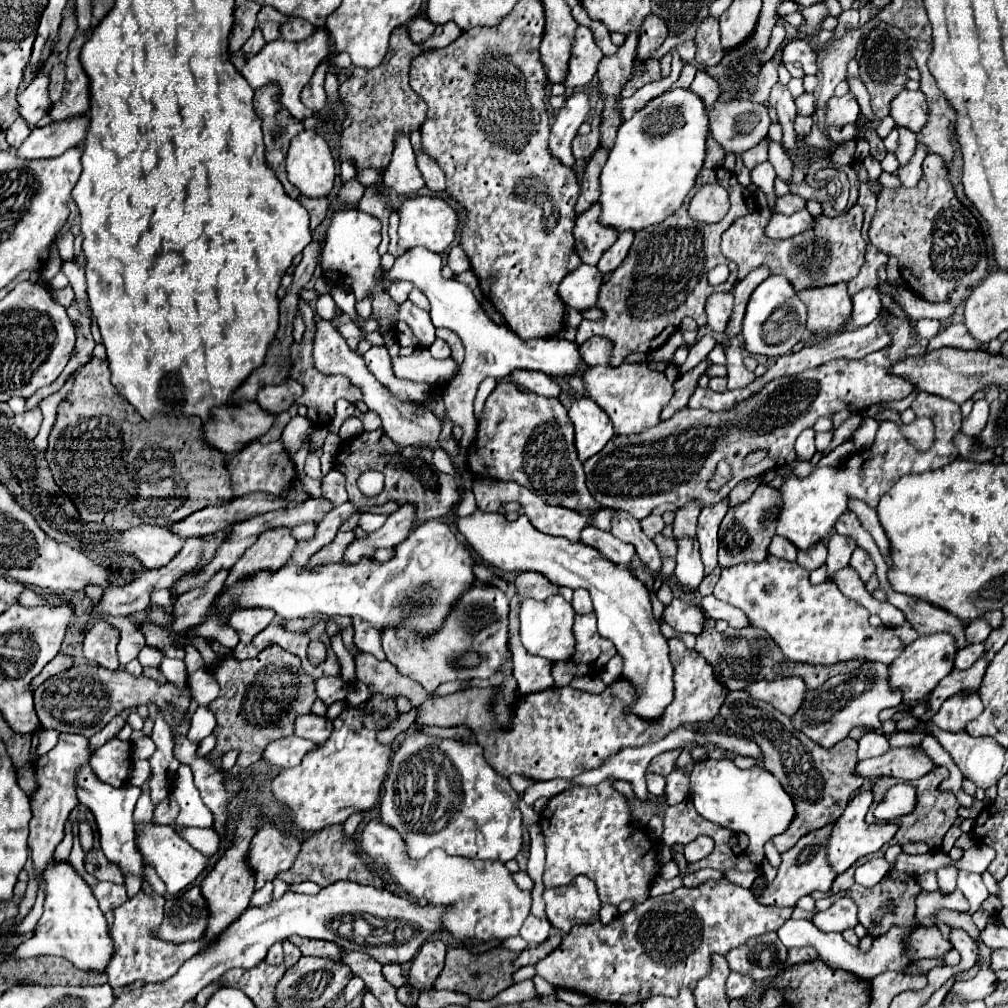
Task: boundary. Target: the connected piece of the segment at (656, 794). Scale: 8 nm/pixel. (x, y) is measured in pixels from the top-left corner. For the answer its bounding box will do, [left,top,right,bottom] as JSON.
[648,774,664,800]

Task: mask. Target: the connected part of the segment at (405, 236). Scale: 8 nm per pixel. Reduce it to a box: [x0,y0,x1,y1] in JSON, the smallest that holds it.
[398,196,458,254]

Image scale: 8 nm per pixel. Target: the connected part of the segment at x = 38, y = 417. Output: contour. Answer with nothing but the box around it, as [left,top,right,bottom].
[14,408,42,440]

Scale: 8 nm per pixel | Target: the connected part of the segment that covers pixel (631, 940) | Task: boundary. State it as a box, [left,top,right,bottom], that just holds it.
[536,878,794,1004]

